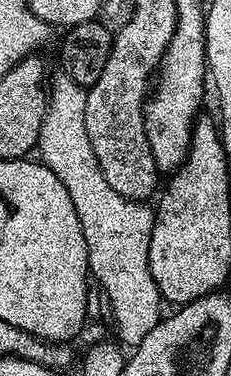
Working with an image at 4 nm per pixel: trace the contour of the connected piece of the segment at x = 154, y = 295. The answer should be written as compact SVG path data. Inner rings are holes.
M58 76L51 82L51 97L49 106L45 109L45 119L41 135L36 144L40 161L44 162L59 180L63 180L63 188L71 195L71 204L75 204L75 212L79 216L79 224L83 228L83 240L87 240L87 260L92 281L101 285L101 290L109 300L109 308L113 312L113 322L117 325L117 334L126 347L135 348L155 328L155 324L163 317L163 299L149 267L149 245L155 210L152 205L141 200L124 198L103 180L103 172L99 168L99 160L91 148L91 140L87 136L85 123L86 87L75 84L75 80Z

